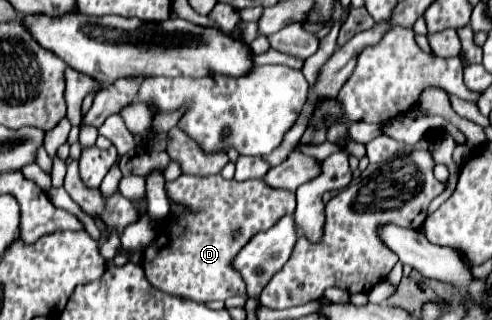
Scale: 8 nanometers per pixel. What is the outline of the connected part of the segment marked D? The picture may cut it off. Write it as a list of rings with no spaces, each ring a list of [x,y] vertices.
[[[179,175],[175,181],[165,183],[167,195],[177,201],[185,203],[195,209],[195,215],[185,215],[179,219],[167,221],[157,231],[157,239],[143,251],[143,267],[145,277],[153,287],[167,291],[171,295],[183,295],[187,299],[195,299],[199,303],[207,301],[225,301],[235,295],[245,295],[245,283],[237,271],[231,269],[231,259],[239,253],[239,249],[257,233],[271,229],[283,215],[293,215],[295,211],[295,195],[289,191],[279,191],[267,187],[261,179],[251,181],[227,181],[221,175],[209,177],[195,177],[195,175]]]

